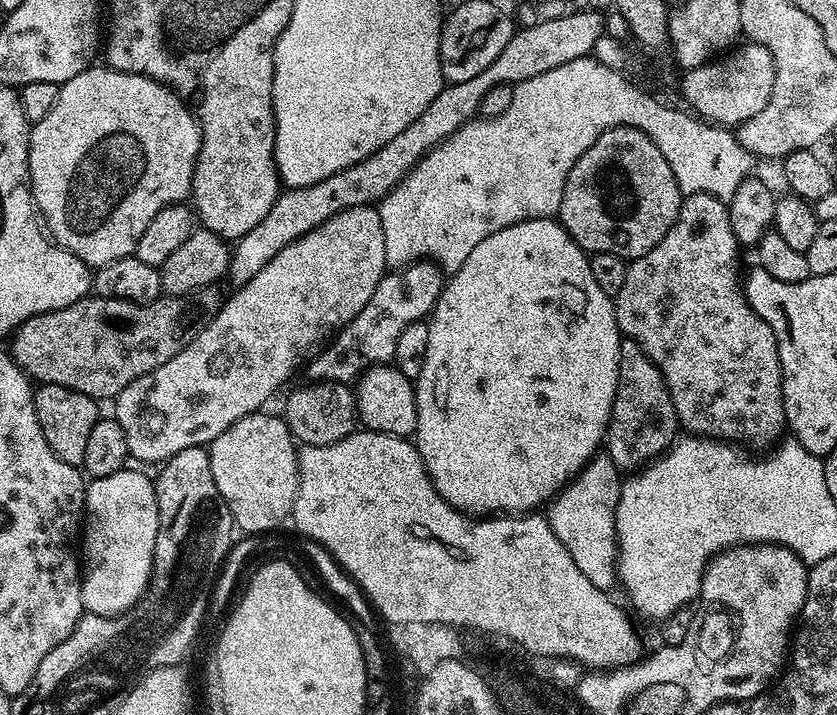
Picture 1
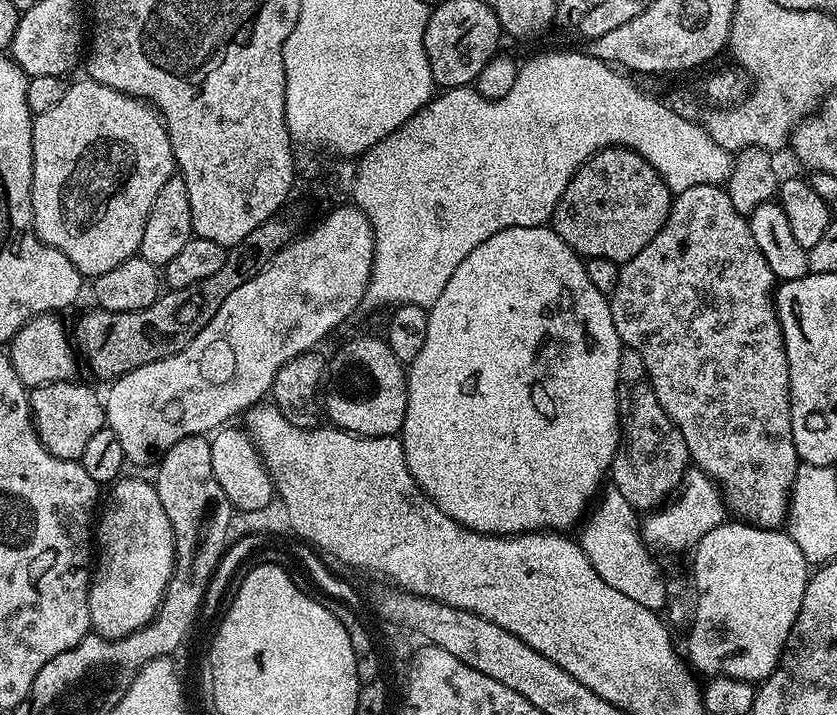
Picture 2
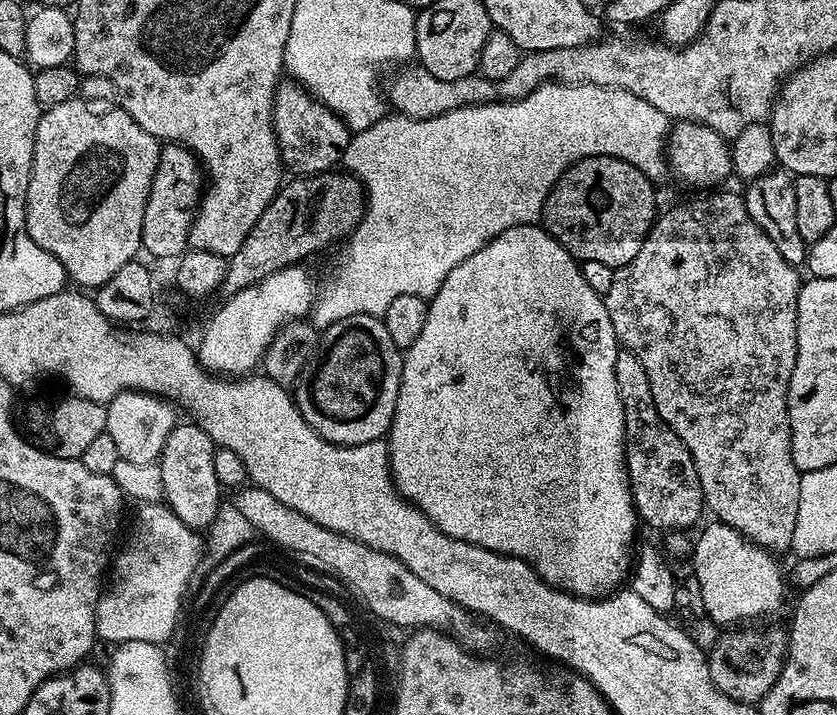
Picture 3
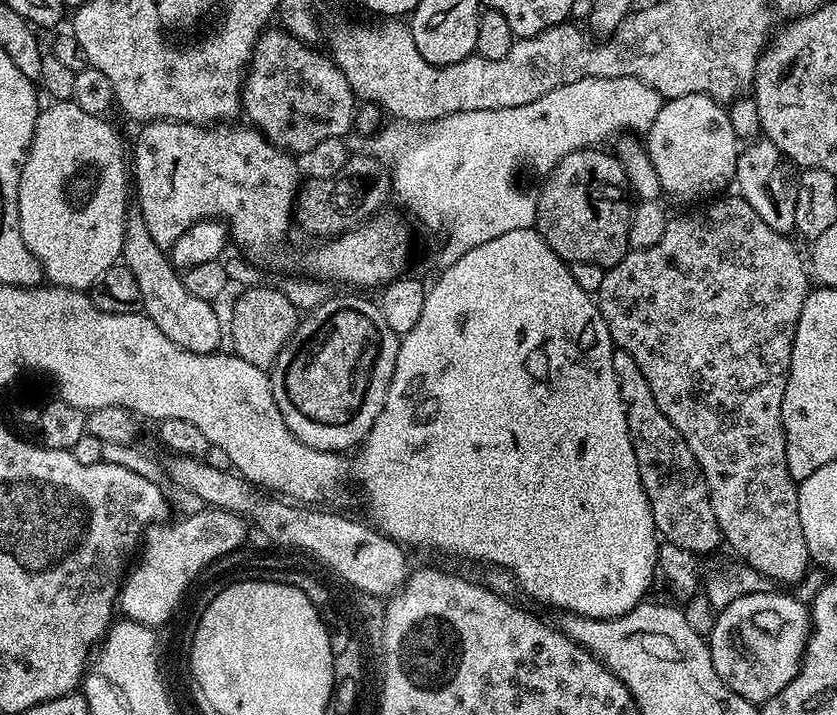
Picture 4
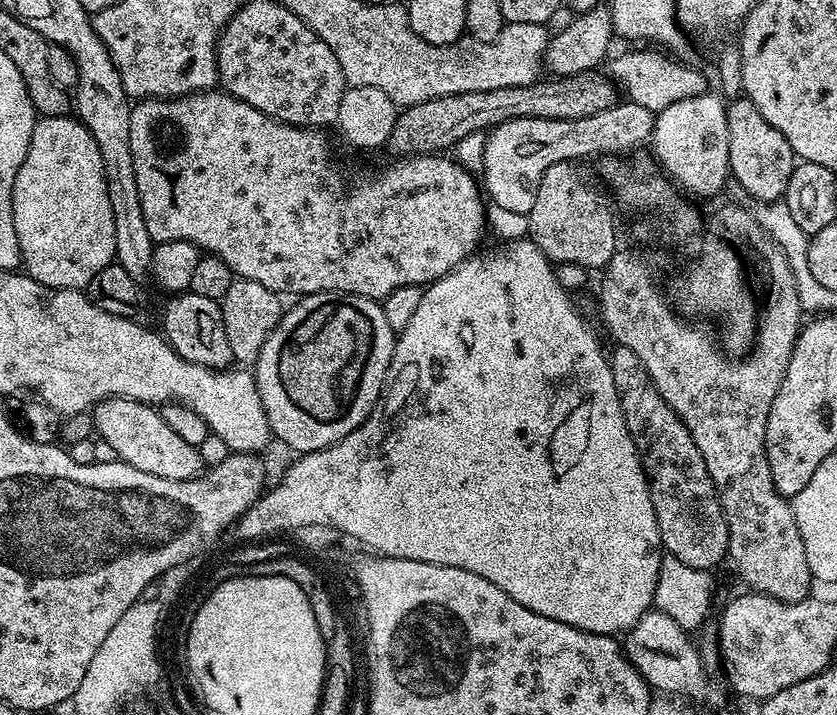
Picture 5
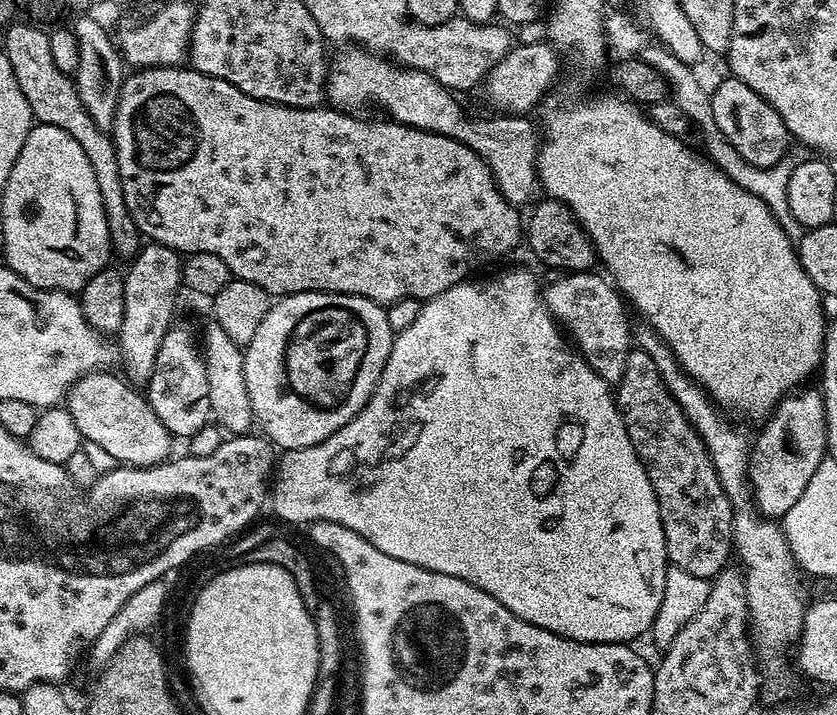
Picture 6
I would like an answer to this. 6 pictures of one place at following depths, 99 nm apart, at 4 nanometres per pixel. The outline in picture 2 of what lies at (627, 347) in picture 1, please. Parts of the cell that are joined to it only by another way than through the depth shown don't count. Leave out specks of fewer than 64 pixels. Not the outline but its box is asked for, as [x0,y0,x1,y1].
[610,348,690,514]

